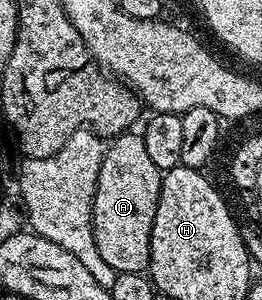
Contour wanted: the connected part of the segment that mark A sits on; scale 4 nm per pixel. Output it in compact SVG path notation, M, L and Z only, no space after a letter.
M123 133L109 140L96 185L93 222L96 247L105 264L117 273L142 273L150 266L152 221L156 221L162 176L163 172L150 159L141 134Z

